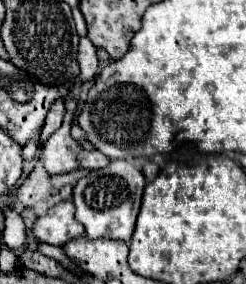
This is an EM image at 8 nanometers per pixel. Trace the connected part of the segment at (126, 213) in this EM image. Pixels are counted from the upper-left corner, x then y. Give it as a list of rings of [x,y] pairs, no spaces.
[[[112,162],[106,168],[92,170],[74,186],[74,204],[76,204],[76,220],[86,228],[88,238],[112,238],[130,242],[136,216],[140,210],[142,190],[146,186],[144,174],[134,168],[130,162]]]

